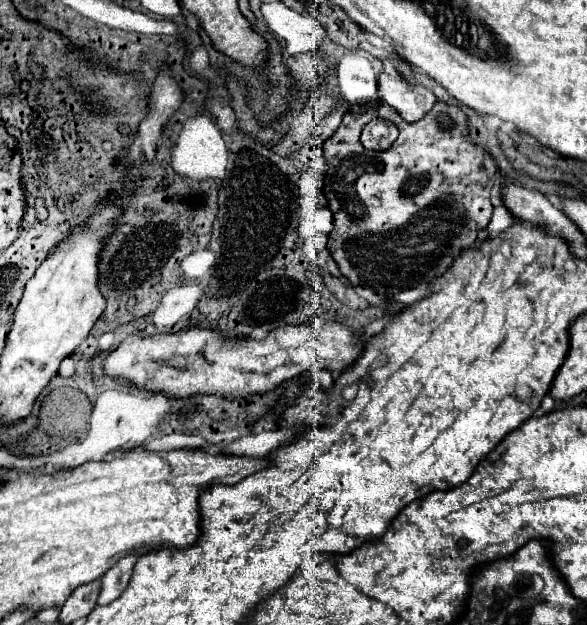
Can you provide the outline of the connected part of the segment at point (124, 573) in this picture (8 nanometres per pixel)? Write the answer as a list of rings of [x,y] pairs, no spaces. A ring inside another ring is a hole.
[[[124,556],[124,560],[116,562],[104,576],[102,576],[102,588],[98,596],[98,604],[110,604],[114,602],[124,588],[128,586],[128,580],[132,576],[132,568],[136,564],[138,556]]]

